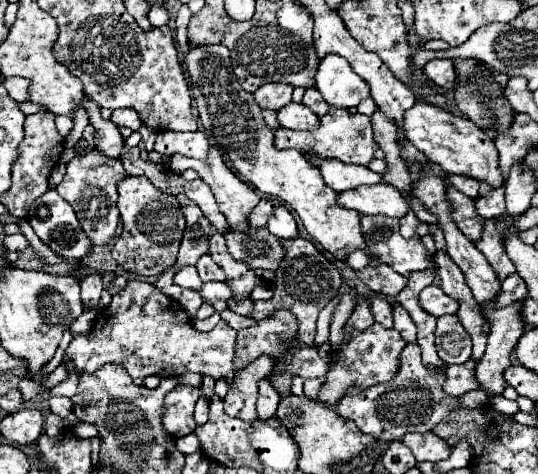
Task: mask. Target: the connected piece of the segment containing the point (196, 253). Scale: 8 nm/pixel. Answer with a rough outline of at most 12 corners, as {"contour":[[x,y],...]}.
{"contour":[[182,193],[186,233],[178,267],[196,265],[208,253],[212,225]]}

